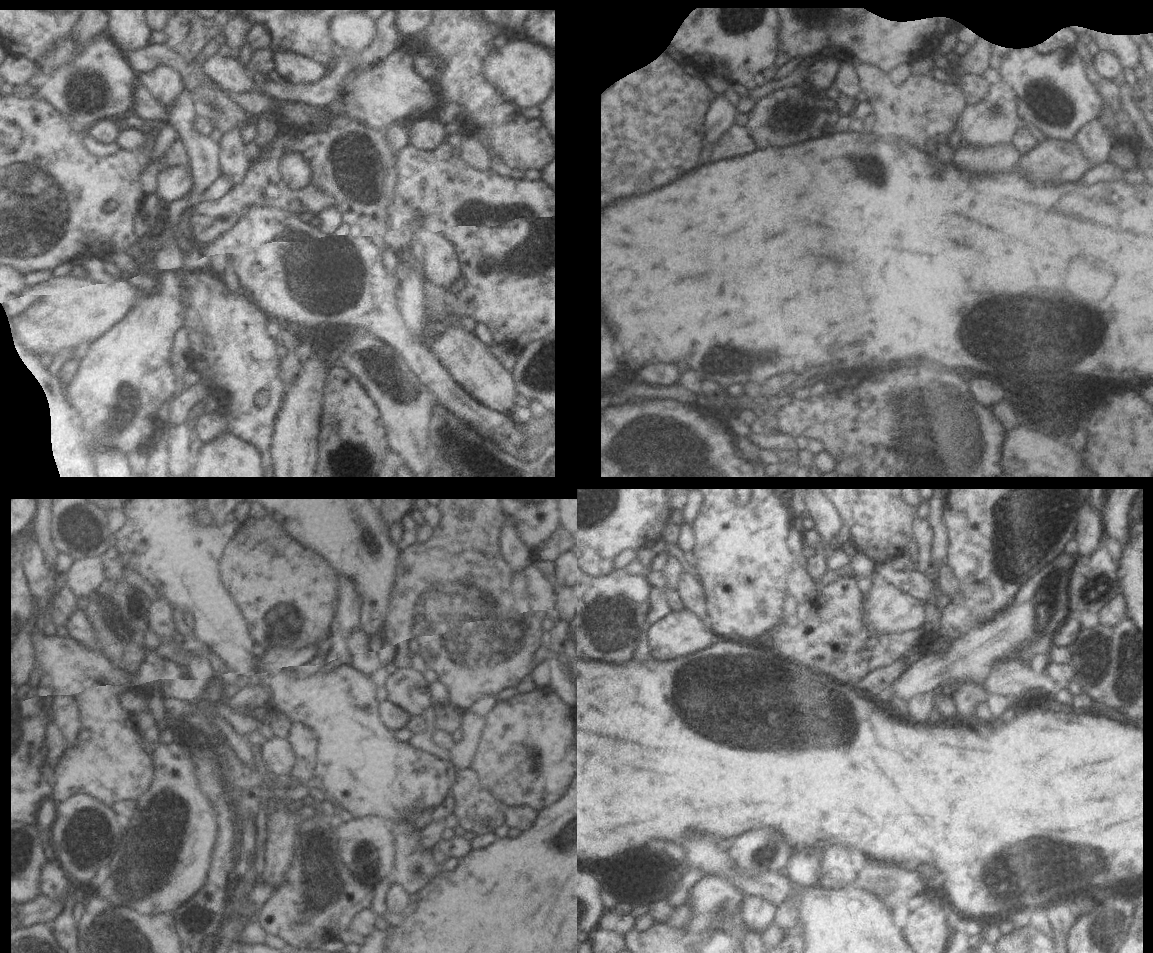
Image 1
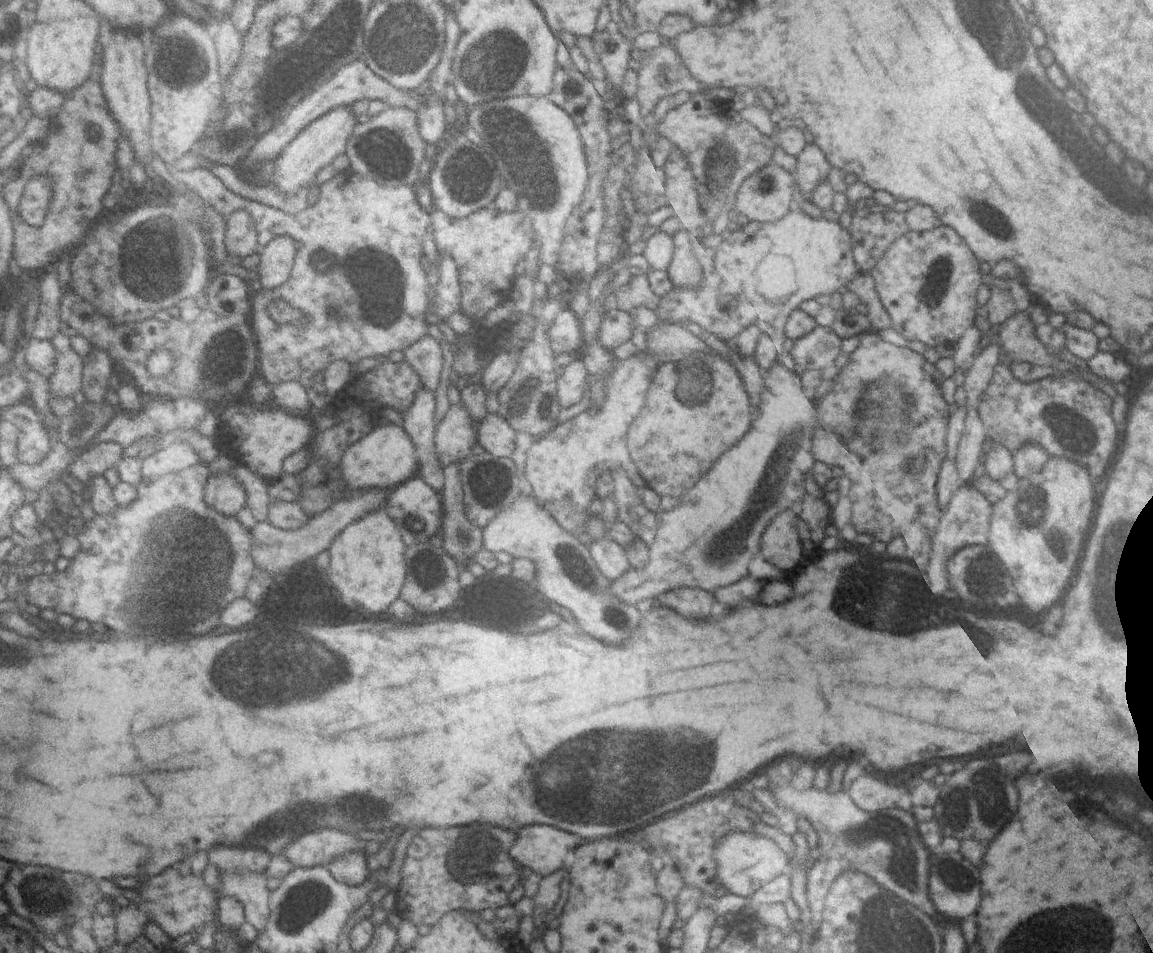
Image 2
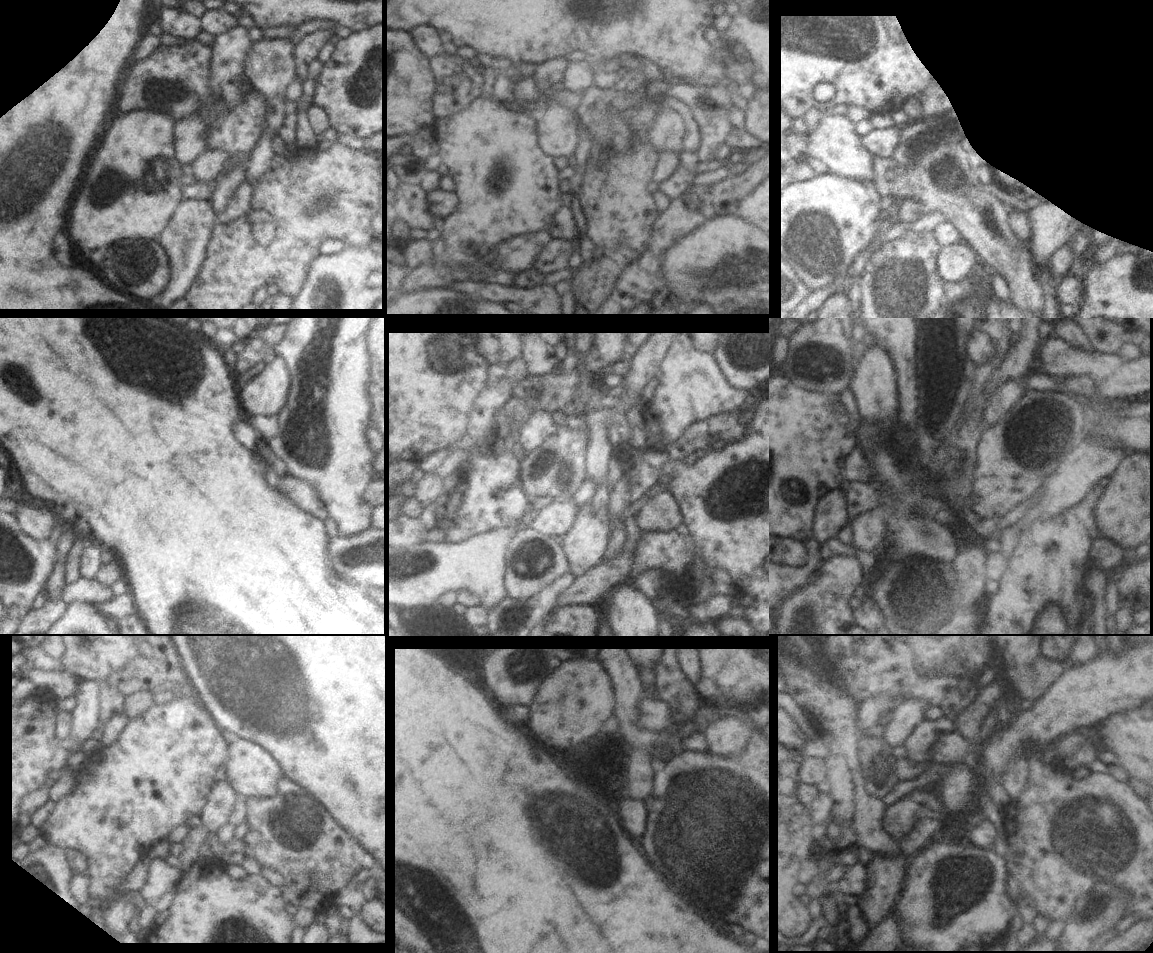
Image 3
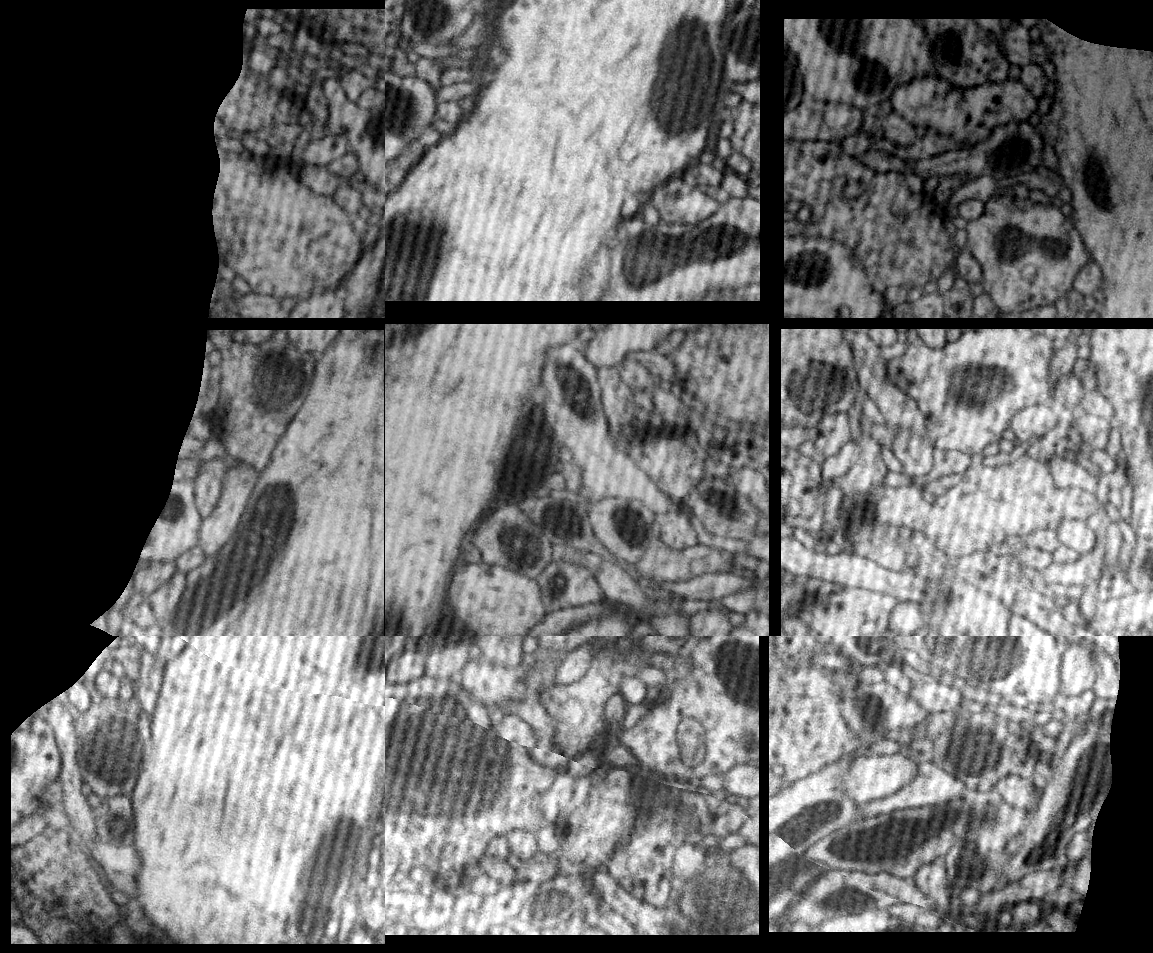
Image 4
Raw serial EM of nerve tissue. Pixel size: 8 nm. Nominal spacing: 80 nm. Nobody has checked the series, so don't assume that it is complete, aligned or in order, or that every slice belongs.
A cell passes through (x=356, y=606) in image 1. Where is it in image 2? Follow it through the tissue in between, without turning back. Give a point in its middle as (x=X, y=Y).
(x=746, y=368)

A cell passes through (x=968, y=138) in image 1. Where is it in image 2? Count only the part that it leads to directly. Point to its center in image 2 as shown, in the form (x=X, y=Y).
(x=250, y=889)

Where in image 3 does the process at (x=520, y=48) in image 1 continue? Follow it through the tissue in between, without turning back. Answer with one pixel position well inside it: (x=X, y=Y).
(x=634, y=621)

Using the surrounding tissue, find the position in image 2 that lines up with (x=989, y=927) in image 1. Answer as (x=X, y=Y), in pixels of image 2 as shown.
(x=846, y=545)

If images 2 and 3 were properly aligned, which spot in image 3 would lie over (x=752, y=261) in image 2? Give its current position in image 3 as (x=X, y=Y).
(x=522, y=188)

